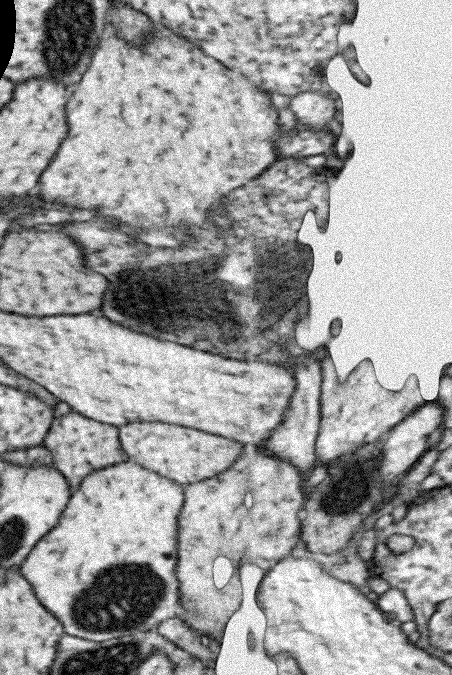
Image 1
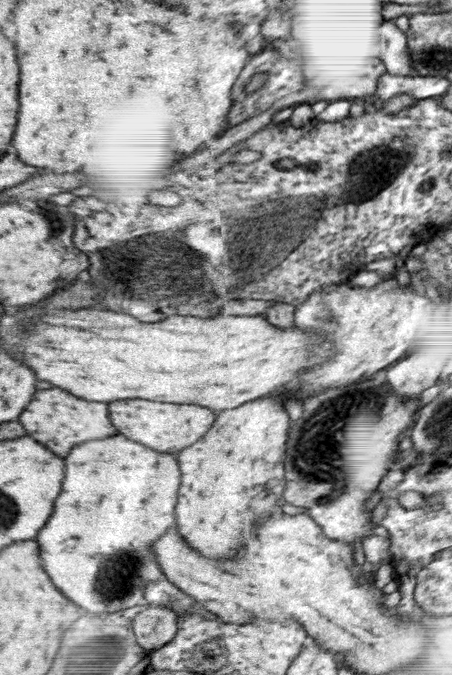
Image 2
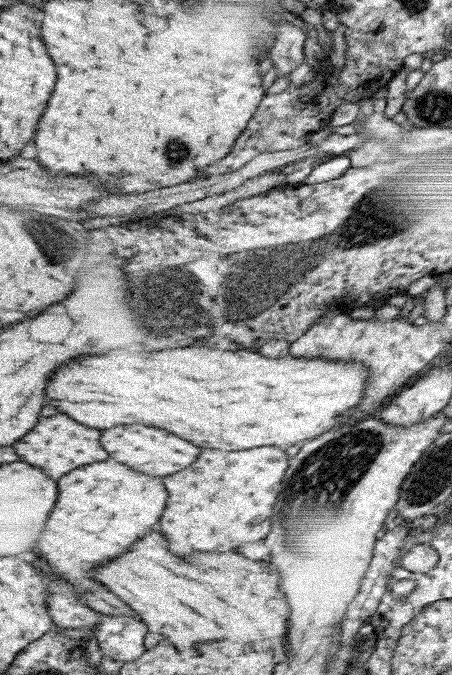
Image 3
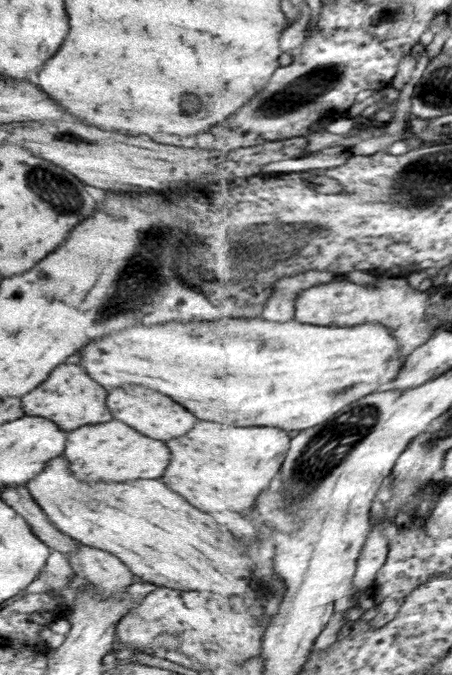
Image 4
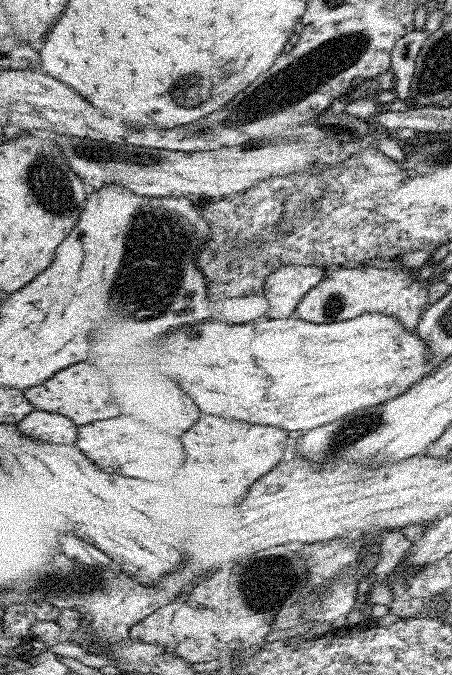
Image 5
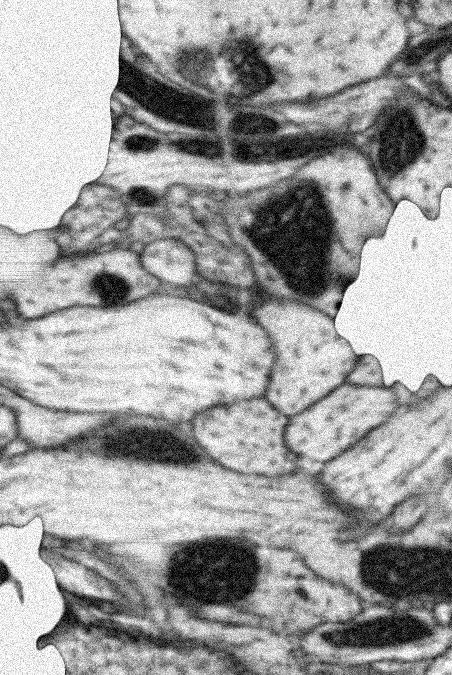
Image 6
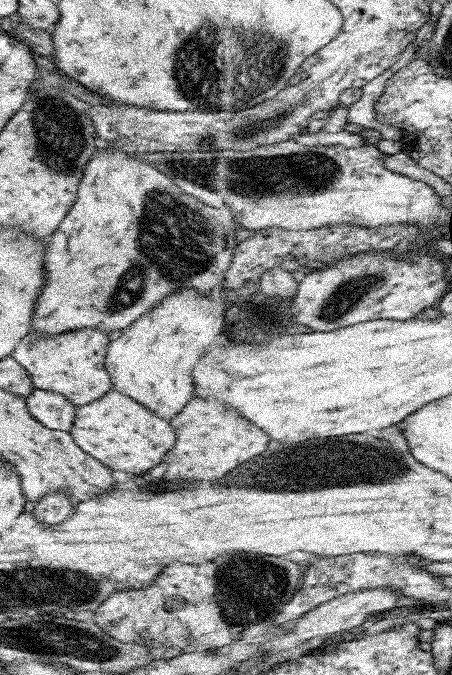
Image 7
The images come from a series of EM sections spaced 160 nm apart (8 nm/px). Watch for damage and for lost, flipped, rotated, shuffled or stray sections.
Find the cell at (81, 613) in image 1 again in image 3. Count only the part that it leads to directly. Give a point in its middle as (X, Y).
(101, 509)

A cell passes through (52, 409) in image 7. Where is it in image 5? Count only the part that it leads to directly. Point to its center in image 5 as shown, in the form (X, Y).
(51, 428)

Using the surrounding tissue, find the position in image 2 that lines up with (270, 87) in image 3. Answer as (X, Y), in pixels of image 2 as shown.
(266, 32)

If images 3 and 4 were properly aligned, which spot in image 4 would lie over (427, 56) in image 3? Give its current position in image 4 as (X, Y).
(439, 47)

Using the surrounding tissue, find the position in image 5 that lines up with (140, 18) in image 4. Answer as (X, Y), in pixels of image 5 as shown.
(135, 24)

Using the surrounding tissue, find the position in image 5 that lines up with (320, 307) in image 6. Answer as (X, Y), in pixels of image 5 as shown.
(147, 321)

